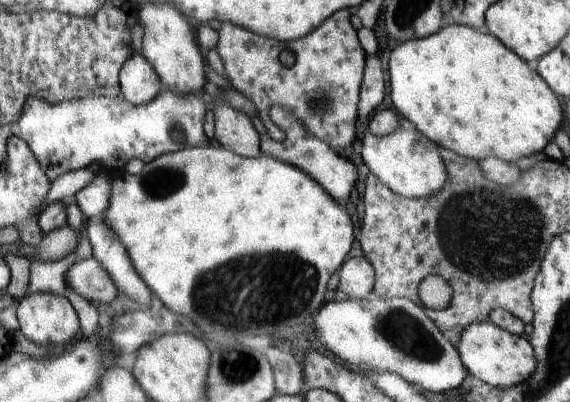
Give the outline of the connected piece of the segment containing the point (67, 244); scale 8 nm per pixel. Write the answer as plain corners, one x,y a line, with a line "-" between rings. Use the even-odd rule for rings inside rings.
68,224
45,234
44,241
29,260
60,261
76,251
77,233

